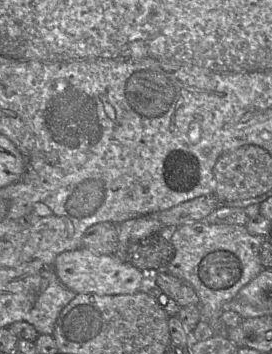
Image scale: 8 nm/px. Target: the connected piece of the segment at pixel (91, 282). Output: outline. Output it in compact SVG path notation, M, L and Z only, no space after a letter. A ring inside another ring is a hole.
M84 247L59 254L55 259L55 272L59 280L76 294L134 294L150 281L146 273L116 254L97 254Z

